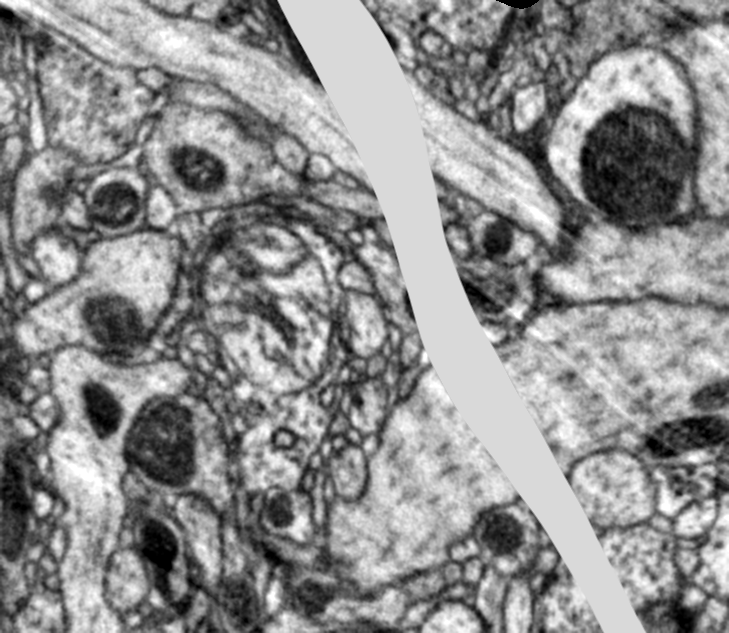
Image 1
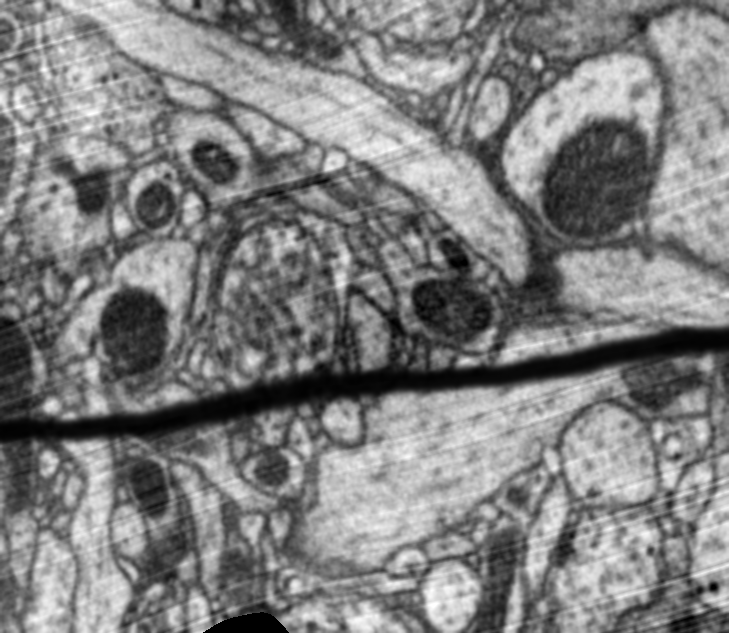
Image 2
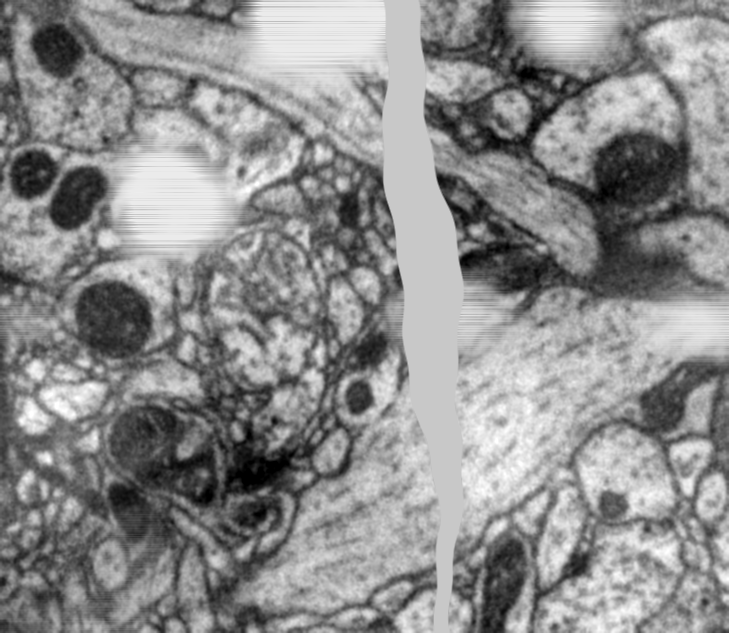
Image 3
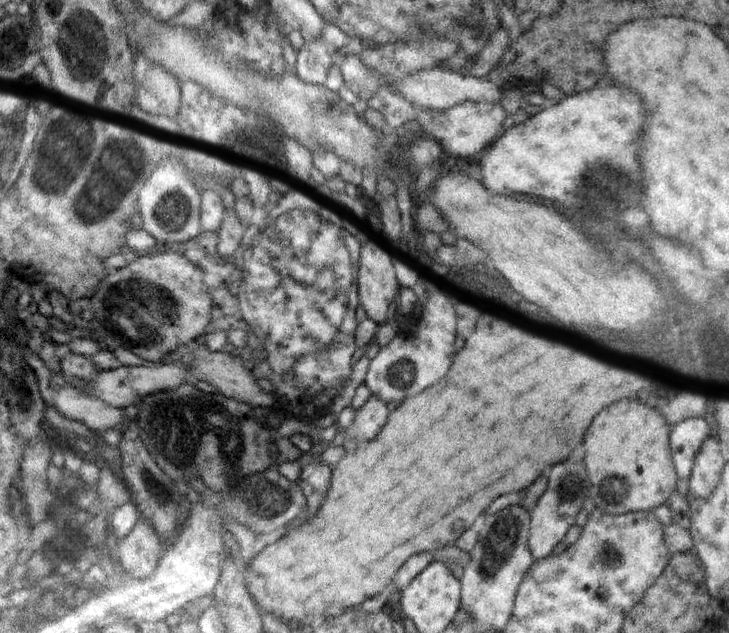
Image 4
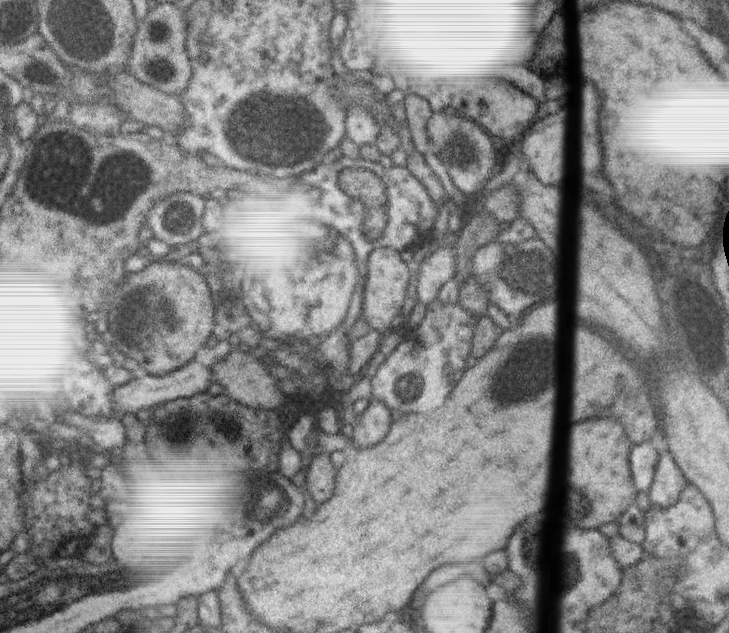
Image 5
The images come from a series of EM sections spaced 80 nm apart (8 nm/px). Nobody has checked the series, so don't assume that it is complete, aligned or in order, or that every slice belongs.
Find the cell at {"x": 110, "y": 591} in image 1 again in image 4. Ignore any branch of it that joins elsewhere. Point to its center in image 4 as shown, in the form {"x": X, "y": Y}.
{"x": 138, "y": 555}

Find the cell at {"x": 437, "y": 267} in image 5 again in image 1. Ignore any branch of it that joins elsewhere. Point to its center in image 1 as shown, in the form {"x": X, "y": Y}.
{"x": 354, "y": 276}

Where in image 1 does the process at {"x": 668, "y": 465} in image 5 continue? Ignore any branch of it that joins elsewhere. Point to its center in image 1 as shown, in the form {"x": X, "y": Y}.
{"x": 695, "y": 521}

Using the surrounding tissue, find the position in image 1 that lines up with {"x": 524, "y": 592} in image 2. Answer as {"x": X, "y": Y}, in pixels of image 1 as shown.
{"x": 512, "y": 622}

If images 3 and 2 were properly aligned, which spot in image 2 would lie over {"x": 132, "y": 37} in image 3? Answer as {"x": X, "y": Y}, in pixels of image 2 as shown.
{"x": 155, "y": 32}

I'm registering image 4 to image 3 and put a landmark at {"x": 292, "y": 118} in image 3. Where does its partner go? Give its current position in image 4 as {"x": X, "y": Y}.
{"x": 286, "y": 140}

